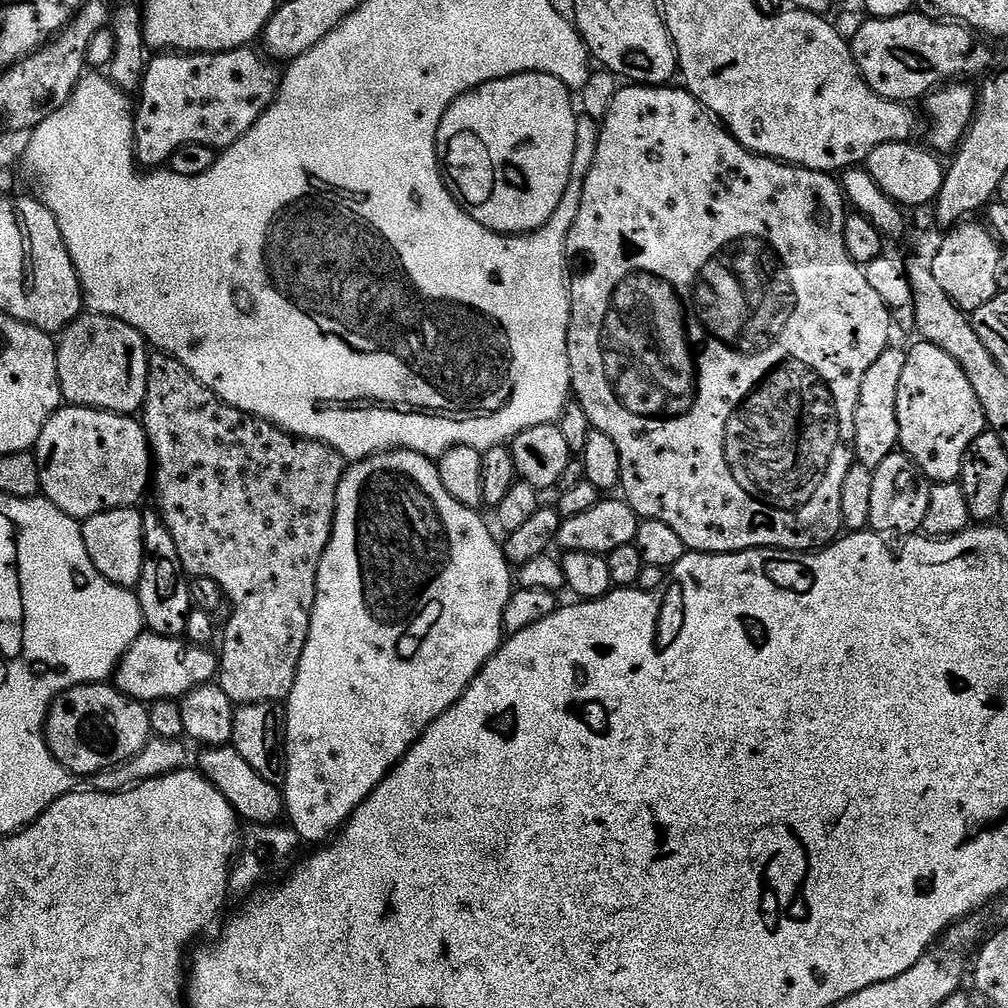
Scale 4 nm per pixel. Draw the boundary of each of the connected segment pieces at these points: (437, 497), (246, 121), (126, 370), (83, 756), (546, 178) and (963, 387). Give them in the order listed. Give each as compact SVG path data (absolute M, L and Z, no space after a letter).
M407 450L377 452L375 456L355 461L345 471L338 486L336 513L332 537L322 554L316 579L316 601L310 622L310 634L302 650L294 690L288 695L286 707L286 731L284 754L288 761L286 778L282 785L284 810L287 823L299 834L305 845L320 846L331 841L348 823L348 819L366 802L366 798L387 778L396 763L418 742L418 738L438 717L470 686L470 682L482 670L482 666L500 648L505 639L504 611L514 591L514 572L504 557L503 547L492 537L484 525L481 513L475 508L462 506L446 494L442 486L440 469L429 457Z
M249 46L247 48L235 48L232 52L206 52L203 54L156 54L149 59L148 62L148 69L144 71L144 80L140 83L140 90L138 93L138 99L140 99L140 105L137 103L134 108L134 147L136 150L136 158L137 161L145 169L148 170L156 170L159 169L161 166L167 165L169 161L172 159L172 155L174 154L174 150L178 150L178 146L186 146L186 142L198 142L202 146L210 146L211 148L217 150L223 150L225 148L229 148L231 144L234 142L238 142L238 138L242 138L246 134L246 130L250 130L250 126L254 126L254 122L258 122L258 118L262 118L262 114L265 110L268 109L272 105L272 99L275 98L276 93L280 91L280 77L282 75L281 69L277 67L275 63L267 55L261 54L259 56L258 53L255 52L255 47Z
M97 312L82 314L73 324L59 333L56 345L60 395L69 405L78 408L98 408L102 412L136 414L143 409L148 389L148 361L150 348L134 326L126 326L113 316L99 316Z
M111 683L80 684L77 688L67 688L48 708L48 720L44 723L44 737L50 746L52 756L66 766L66 770L77 778L91 778L99 773L119 768L121 764L139 755L147 746L152 731L148 708L141 701L123 696Z
M540 72L518 73L516 76L502 77L500 80L486 82L466 94L462 94L446 110L436 135L436 157L440 160L440 171L443 172L448 189L452 196L464 207L464 212L474 218L476 224L481 224L490 232L505 234L523 234L537 232L543 224L558 210L558 202L562 202L562 194L566 194L566 186L570 182L570 166L574 162L574 146L578 129L576 129L576 112L574 96L569 88L556 77Z
M916 342L913 348L907 349L906 366L902 369L902 382L898 382L898 426L900 427L900 443L905 456L913 460L929 481L937 484L951 484L959 481L962 462L966 458L966 450L974 438L978 438L986 430L986 421L982 402L978 402L978 394L970 387L966 374L962 374L962 366L946 354L938 346L927 342Z

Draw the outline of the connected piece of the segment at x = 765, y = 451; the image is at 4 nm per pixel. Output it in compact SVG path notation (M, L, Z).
M624 86L621 87L610 102L610 110L605 114L598 129L598 154L594 154L594 166L590 166L590 174L584 179L582 190L582 206L578 206L578 218L574 218L574 226L568 235L568 258L570 261L572 289L572 317L568 327L568 357L570 358L570 374L572 375L571 395L586 410L586 418L590 418L593 429L606 438L614 441L620 459L619 491L628 505L635 510L641 520L657 520L666 522L670 530L682 538L685 549L693 552L745 552L751 548L779 548L781 552L806 552L817 546L827 546L841 535L844 519L842 518L842 481L854 463L852 439L854 438L854 410L858 406L858 390L862 390L862 378L866 378L866 370L874 366L878 354L885 352L893 343L893 313L878 298L878 294L870 282L866 282L863 267L855 264L846 254L846 238L842 238L844 218L846 215L846 197L841 185L827 172L812 172L809 168L798 168L794 164L786 164L772 160L768 156L757 156L742 145L723 124L717 122L712 113L707 112L695 100L688 89L683 86Z

